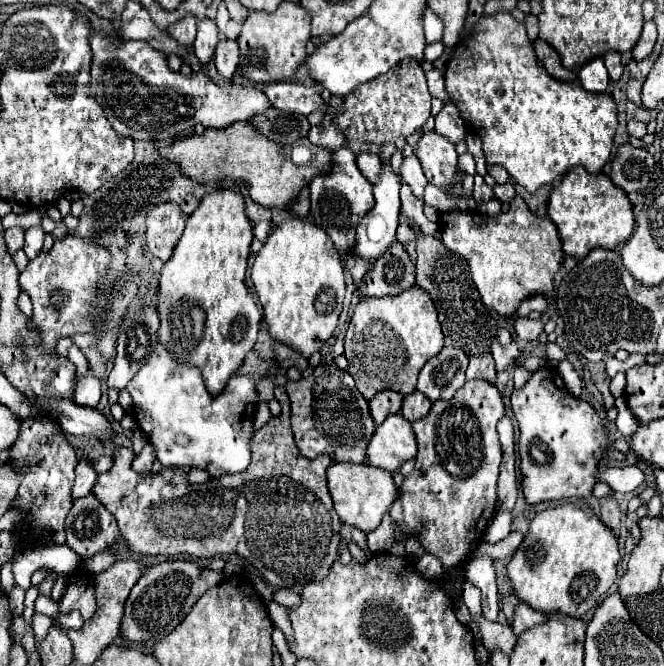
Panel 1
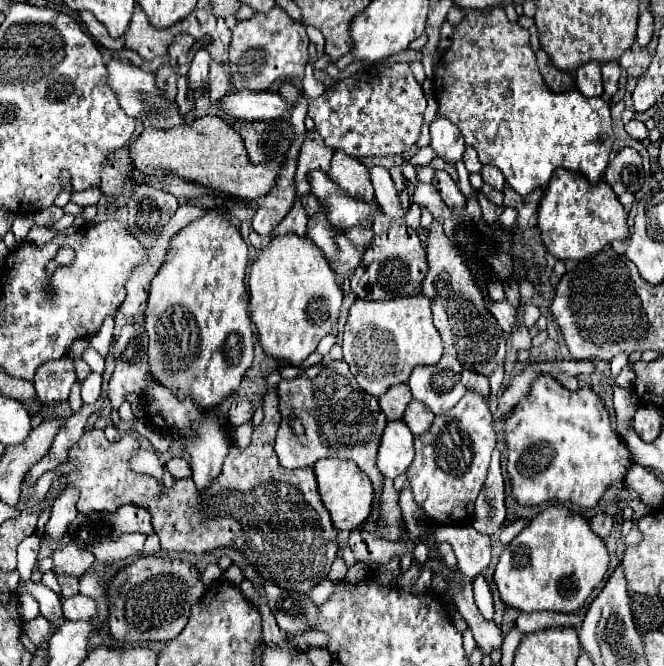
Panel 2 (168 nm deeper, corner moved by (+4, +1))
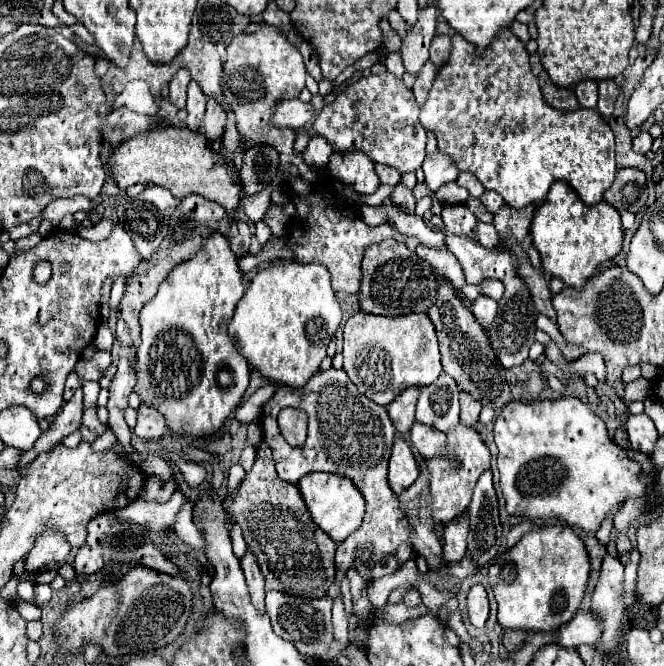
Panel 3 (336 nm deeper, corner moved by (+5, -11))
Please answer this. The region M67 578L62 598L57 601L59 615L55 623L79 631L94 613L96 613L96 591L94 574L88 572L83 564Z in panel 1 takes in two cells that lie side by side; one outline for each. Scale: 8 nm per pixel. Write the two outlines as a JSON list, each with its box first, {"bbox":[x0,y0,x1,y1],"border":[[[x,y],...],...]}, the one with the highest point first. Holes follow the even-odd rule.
[{"bbox":[57,563,97,621],"border":[[[81,563],[73,576],[67,578],[62,598],[57,601],[59,612],[79,612],[84,621],[88,621],[97,608],[94,574],[88,572]]]},{"bbox":[55,612,85,631],"border":[[[71,612],[59,613],[59,615],[55,619],[55,623],[59,623],[66,628],[79,631],[80,629],[82,629],[82,626],[84,626],[85,621],[79,614],[79,612]]]}]

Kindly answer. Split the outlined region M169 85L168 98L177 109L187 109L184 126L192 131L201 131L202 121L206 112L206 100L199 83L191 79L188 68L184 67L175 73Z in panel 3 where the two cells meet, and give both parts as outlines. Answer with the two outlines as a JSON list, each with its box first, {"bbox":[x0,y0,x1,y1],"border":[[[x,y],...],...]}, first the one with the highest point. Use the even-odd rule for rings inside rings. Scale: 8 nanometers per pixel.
[{"bbox":[168,67,191,109],"border":[[[184,67],[175,73],[169,85],[168,98],[177,106],[177,109],[186,108],[187,89],[191,76],[188,68]]]},{"bbox":[184,80,206,131],"border":[[[190,80],[187,89],[187,119],[184,120],[184,126],[192,131],[201,131],[202,121],[206,112],[206,100],[202,88],[195,80]]]}]

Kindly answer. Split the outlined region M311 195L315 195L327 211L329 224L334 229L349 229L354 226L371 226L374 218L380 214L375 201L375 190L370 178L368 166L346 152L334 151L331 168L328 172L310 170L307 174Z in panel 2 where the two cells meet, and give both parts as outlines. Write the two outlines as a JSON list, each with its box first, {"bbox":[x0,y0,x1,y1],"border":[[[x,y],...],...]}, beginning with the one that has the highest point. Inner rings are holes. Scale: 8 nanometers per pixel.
[{"bbox":[328,151,375,203],"border":[[[334,151],[328,176],[336,185],[345,189],[348,195],[371,203],[375,201],[375,190],[370,178],[368,166],[346,152]]]},{"bbox":[307,170,381,229],"border":[[[310,170],[307,179],[311,195],[315,195],[321,205],[324,205],[329,224],[334,229],[371,226],[381,212],[376,201],[365,203],[348,195],[345,189],[329,178],[328,173]]]}]

